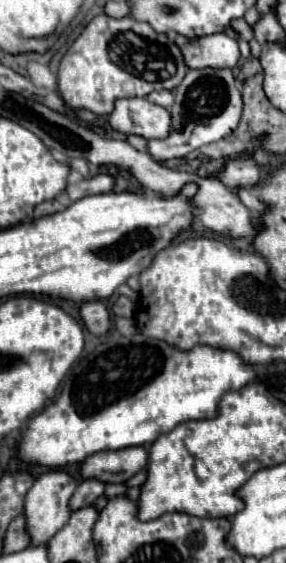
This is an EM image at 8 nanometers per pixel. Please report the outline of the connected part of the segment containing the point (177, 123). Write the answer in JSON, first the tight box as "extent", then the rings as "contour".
{"extent":[149,70,243,162],"contour":[[[189,70],[183,82],[175,90],[175,102],[169,108],[171,114],[171,132],[163,140],[149,140],[149,154],[163,162],[171,158],[185,158],[189,152],[201,148],[203,144],[217,142],[235,132],[243,110],[241,102],[241,82],[233,78],[231,70]]]}

